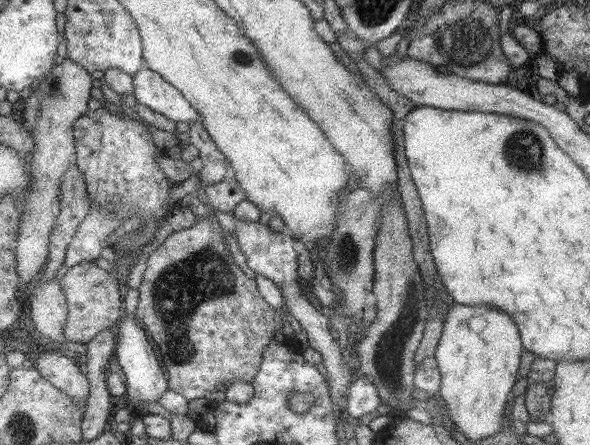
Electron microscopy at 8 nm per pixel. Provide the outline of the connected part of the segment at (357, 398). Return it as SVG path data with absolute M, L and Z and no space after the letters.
M365 377L352 381L346 395L347 414L355 419L359 419L359 417L375 411L377 405L380 404L375 386L369 383Z

